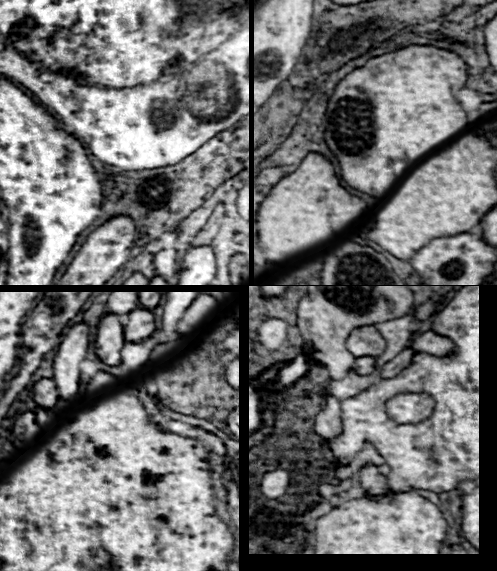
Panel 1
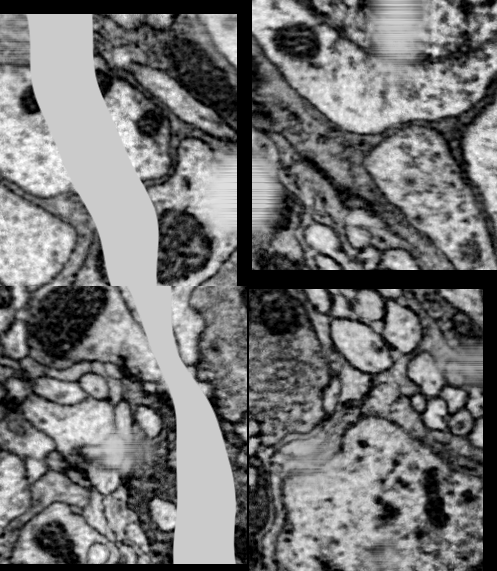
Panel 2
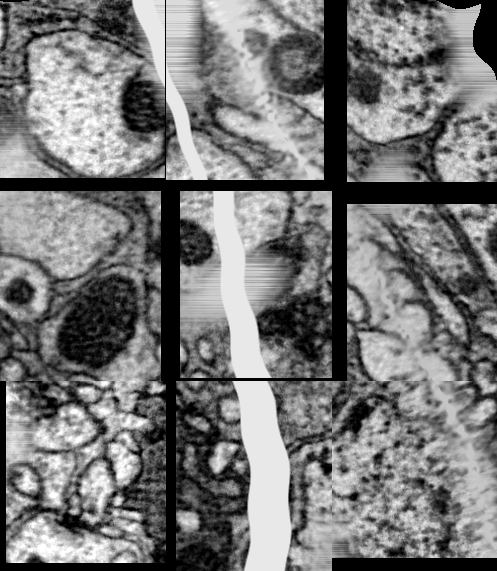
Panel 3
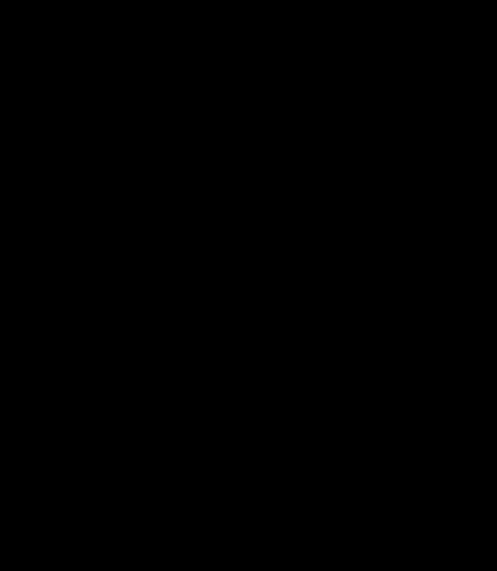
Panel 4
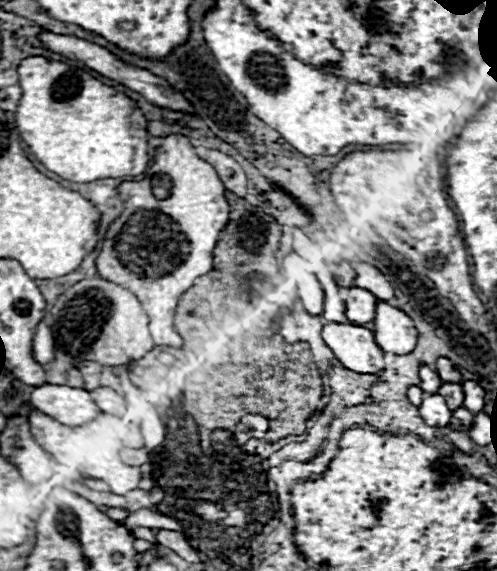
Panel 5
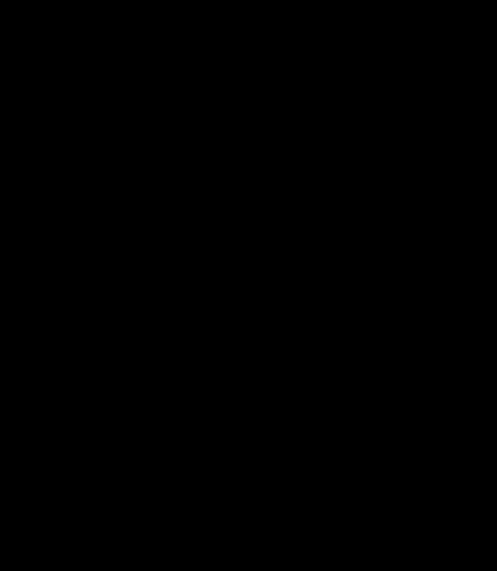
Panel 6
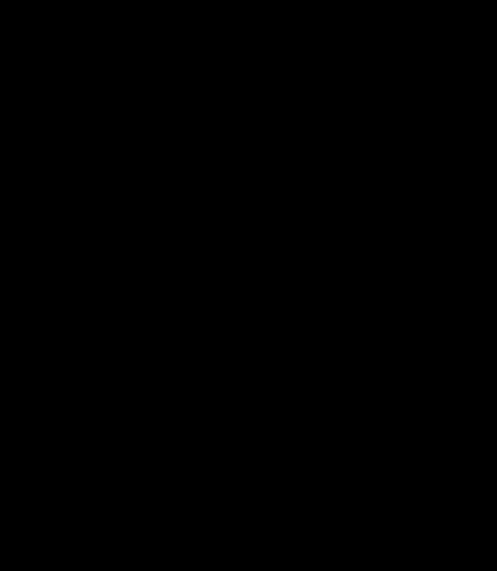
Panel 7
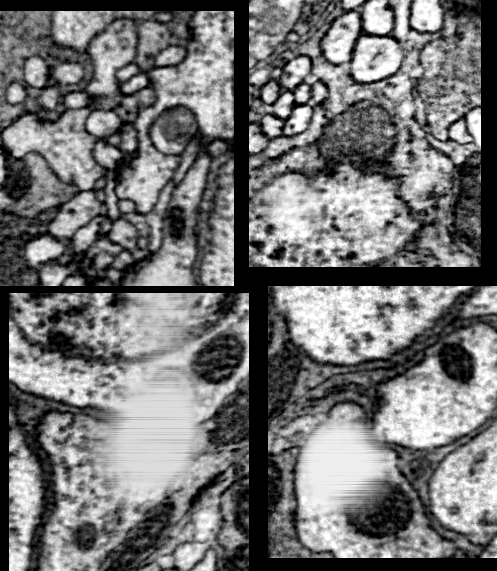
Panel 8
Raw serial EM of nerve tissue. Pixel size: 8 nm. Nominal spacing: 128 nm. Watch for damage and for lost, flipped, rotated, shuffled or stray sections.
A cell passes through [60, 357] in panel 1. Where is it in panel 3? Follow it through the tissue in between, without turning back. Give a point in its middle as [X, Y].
[457, 324]

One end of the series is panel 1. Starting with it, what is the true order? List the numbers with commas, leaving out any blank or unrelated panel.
1, 3, 2, 5, 8

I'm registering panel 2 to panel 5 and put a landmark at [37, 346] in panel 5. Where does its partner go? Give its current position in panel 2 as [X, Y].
[19, 337]

